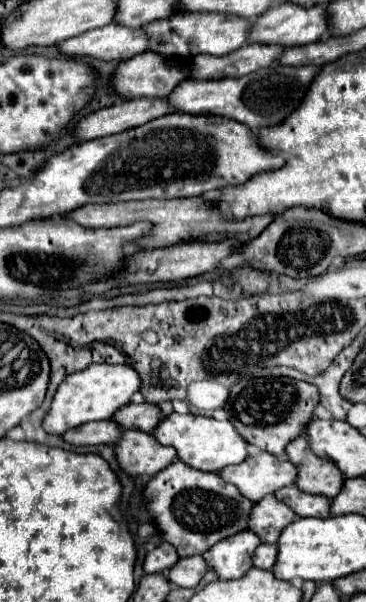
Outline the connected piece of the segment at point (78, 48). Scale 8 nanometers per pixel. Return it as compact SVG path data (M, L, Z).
M118 23L86 31L62 43L62 53L70 57L92 57L102 61L130 59L144 51L148 51L148 35L144 29L128 29Z

